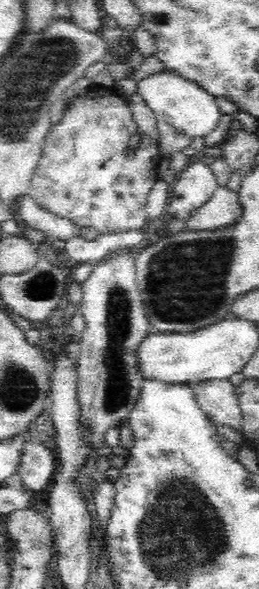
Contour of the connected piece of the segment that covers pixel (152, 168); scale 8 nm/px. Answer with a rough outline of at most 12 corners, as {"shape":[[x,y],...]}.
{"shape":[[93,86],[50,126],[29,194],[100,234],[144,228],[158,143]]}

